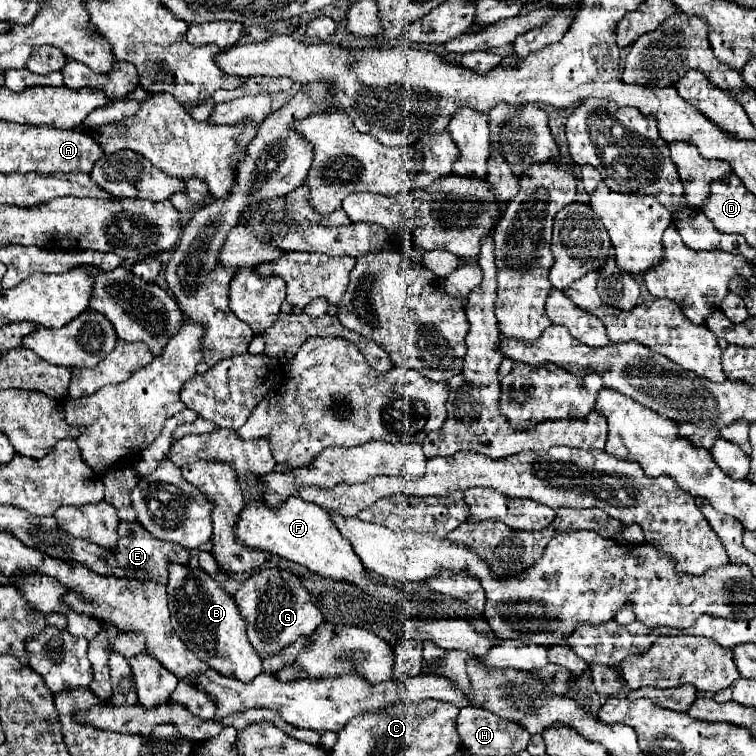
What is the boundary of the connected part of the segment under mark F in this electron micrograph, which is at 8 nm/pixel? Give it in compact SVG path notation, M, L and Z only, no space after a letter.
M289 496L279 506L271 506L265 500L253 498L239 512L235 532L237 532L235 534L237 540L249 548L273 552L277 556L283 556L283 558L293 560L297 564L303 564L309 570L313 570L321 576L333 578L333 580L353 582L353 584L361 586L363 590L367 590L369 594L373 594L385 602L393 602L393 604L405 604L407 602L405 592L365 578L365 568L361 566L361 560L355 556L349 540L343 538L341 532L333 526L327 512L313 502L301 500L299 496Z

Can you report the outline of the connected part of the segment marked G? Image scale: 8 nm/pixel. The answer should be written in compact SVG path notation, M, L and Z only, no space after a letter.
M257 570L237 590L235 600L241 608L241 614L247 618L247 636L259 656L265 656L265 652L275 652L277 648L285 648L293 644L299 636L313 634L317 630L317 624L323 622L323 614L317 606L315 596L291 570Z

